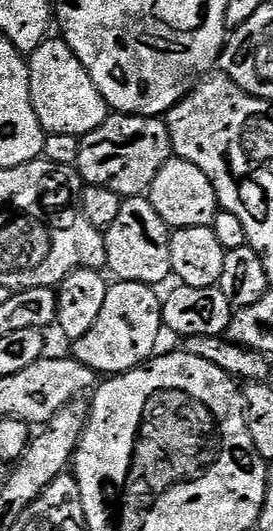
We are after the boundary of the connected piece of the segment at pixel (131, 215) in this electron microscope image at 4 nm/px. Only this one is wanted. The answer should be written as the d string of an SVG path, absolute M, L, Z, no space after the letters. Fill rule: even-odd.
M146 196L126 198L113 227L105 231L107 269L112 278L159 287L171 272L172 230L157 215ZM112 273L112 274L111 274Z

